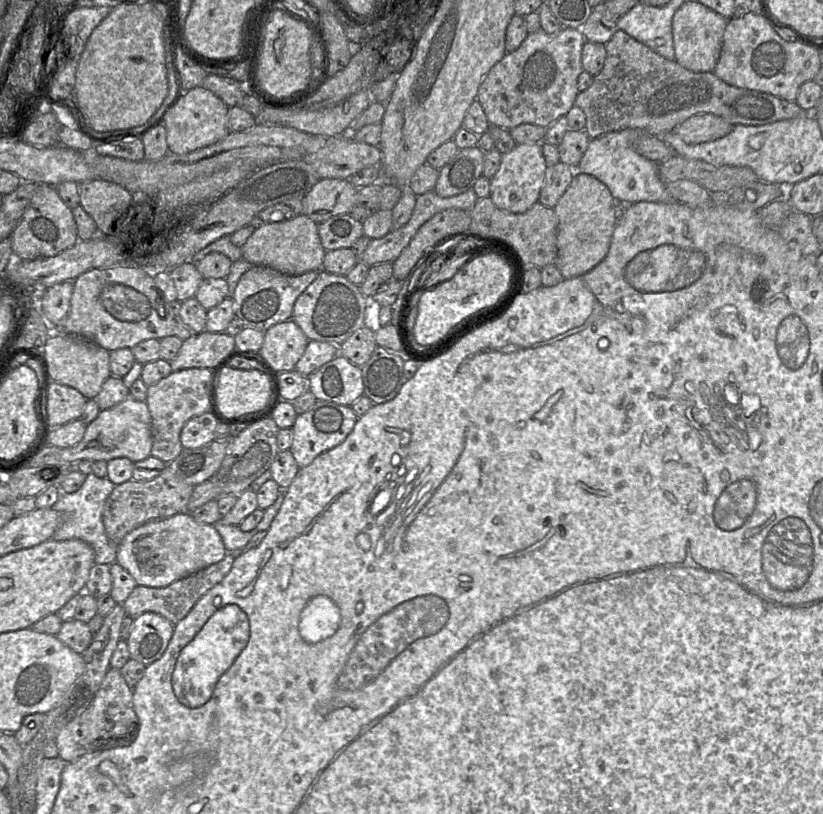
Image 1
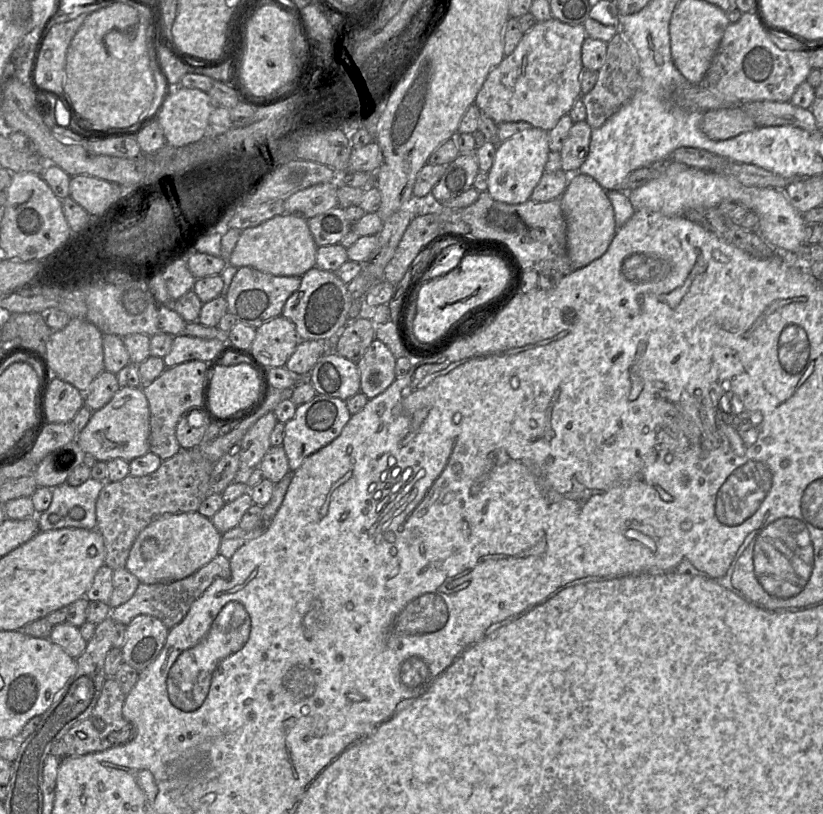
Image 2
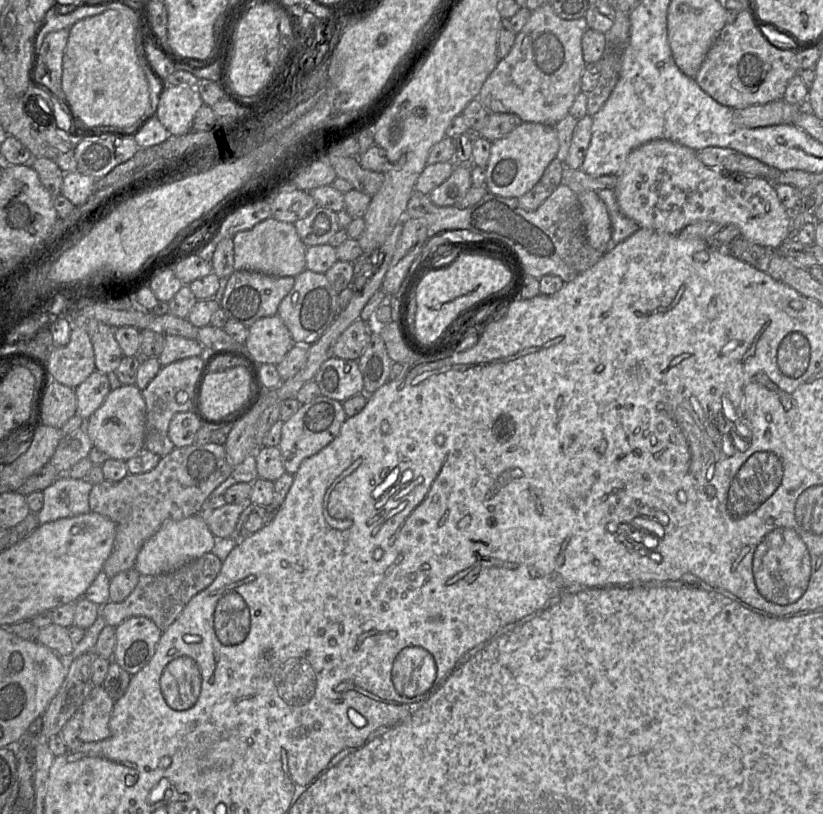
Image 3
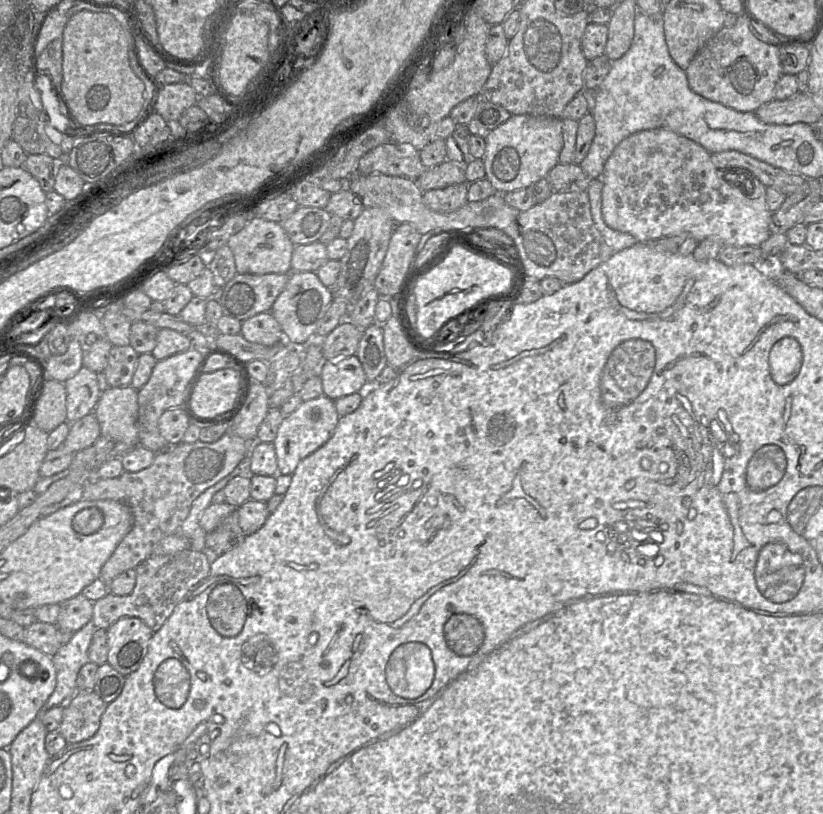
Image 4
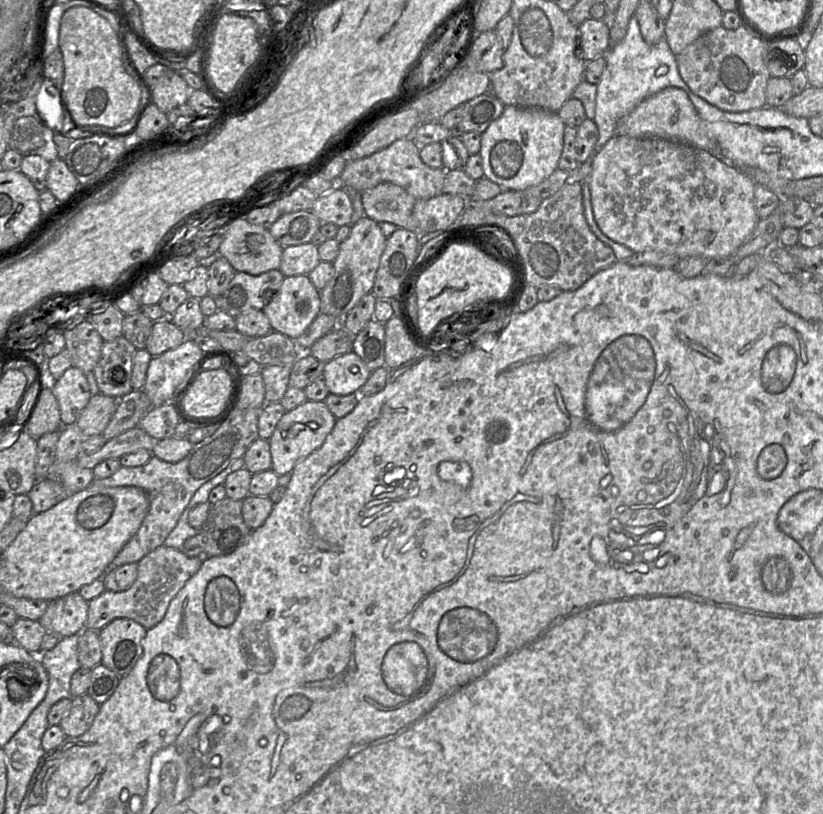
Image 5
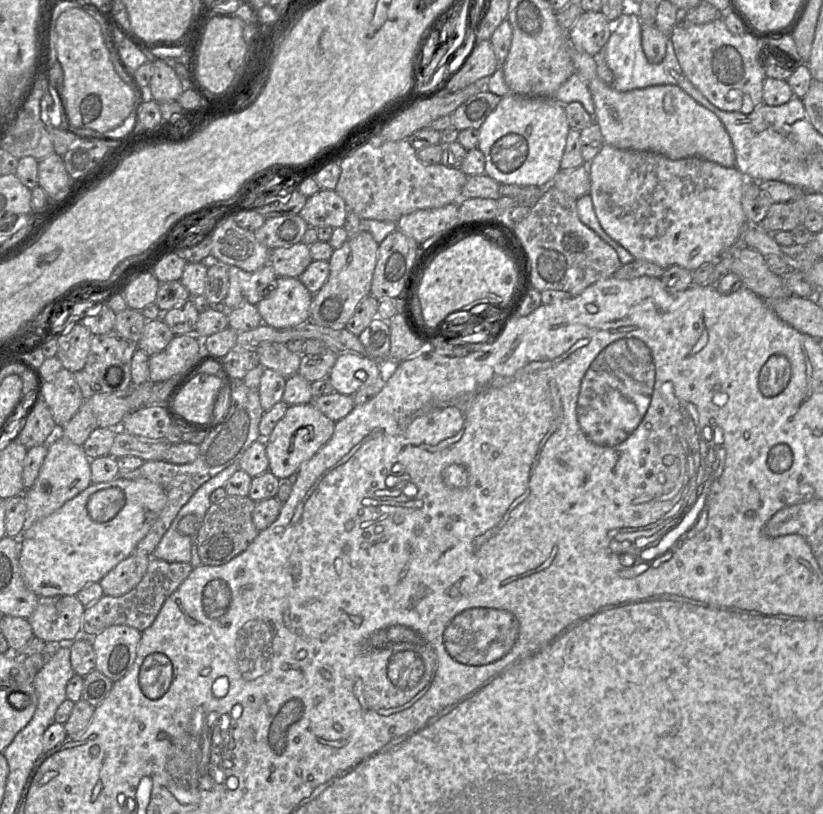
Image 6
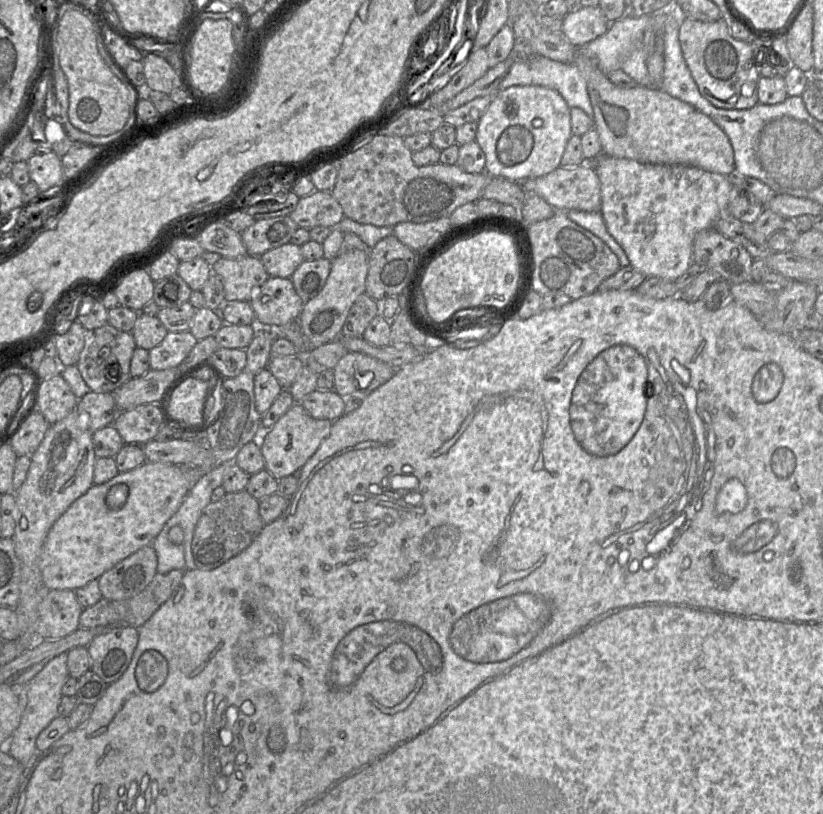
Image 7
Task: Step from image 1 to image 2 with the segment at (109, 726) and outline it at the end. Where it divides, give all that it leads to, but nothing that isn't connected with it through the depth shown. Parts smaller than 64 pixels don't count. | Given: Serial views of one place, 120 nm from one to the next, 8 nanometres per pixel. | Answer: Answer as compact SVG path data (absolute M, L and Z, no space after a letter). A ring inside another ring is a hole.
M113 677L107 678L89 717L74 725L62 737L66 745L66 756L82 756L92 752L101 752L130 741L134 734L133 727L122 715L125 697L117 681Z

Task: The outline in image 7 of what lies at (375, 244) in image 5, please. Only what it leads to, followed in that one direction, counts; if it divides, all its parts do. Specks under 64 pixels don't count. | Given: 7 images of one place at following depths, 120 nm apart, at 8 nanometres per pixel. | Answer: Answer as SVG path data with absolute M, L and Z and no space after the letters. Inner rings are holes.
M354 249L332 259L330 274L322 290L304 303L298 322L309 342L309 350L338 339L350 309L356 299L365 293L369 269L369 251Z

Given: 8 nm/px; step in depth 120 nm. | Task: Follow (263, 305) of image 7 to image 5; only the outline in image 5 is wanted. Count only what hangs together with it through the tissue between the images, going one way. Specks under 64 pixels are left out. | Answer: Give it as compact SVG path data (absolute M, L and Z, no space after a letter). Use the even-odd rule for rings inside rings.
M308 275L288 276L262 310L273 331L295 340L321 313L320 291Z

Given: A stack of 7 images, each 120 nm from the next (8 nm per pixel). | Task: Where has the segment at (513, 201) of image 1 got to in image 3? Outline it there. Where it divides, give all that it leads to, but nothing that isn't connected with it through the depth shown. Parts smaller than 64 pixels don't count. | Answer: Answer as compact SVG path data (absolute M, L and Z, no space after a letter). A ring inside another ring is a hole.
M523 122L506 136L491 143L486 165L485 187L489 193L502 197L519 198L531 190L556 158L559 140L555 126Z

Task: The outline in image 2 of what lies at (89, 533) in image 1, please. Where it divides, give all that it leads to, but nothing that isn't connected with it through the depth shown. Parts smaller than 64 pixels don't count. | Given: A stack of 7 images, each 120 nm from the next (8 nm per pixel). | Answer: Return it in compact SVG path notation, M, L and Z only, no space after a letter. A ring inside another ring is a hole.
M90 477L79 486L63 483L53 488L50 506L46 511L36 515L39 530L61 528L97 530L96 502L106 483ZM75 506L82 507L85 511L85 516L81 520L74 520L69 516L69 511Z

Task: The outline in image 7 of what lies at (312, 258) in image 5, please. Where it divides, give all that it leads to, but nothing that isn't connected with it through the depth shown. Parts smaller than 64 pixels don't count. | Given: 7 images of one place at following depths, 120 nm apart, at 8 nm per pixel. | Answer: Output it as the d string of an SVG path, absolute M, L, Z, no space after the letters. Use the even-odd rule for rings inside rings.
M286 243L259 256L270 277L291 278L303 263L301 246Z

